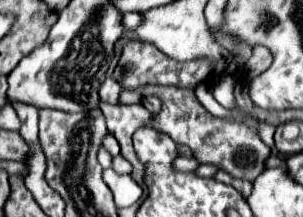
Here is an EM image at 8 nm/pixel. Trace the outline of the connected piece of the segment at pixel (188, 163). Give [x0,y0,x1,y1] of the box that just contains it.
[175,157,199,171]

